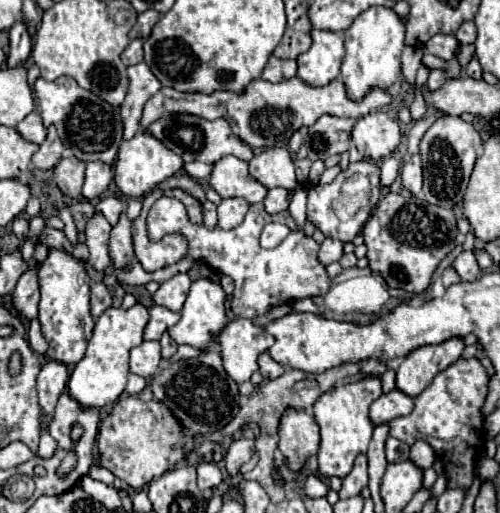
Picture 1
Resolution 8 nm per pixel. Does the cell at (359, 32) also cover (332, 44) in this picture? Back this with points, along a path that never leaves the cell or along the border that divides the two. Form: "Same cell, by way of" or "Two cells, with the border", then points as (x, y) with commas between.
Two cells, with the border (339, 79), (341, 75), (342, 61), (345, 57), (345, 47), (342, 35)

